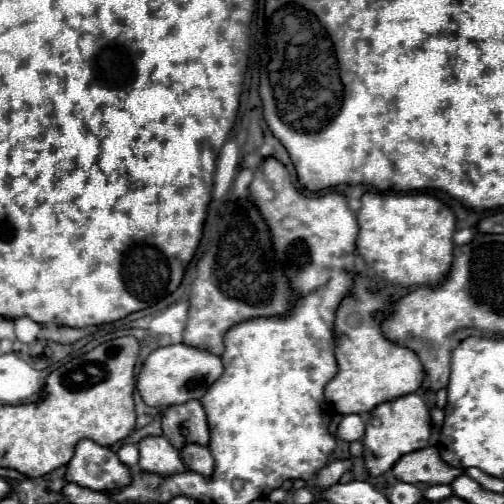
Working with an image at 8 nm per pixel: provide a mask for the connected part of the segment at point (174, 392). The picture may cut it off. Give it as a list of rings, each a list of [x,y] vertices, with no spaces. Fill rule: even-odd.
[[[175,344],[157,348],[147,356],[137,376],[137,390],[147,406],[167,408],[171,404],[185,404],[187,400],[199,400],[207,392],[207,382],[211,386],[221,374],[223,364],[219,356],[199,348],[191,348],[187,344]]]

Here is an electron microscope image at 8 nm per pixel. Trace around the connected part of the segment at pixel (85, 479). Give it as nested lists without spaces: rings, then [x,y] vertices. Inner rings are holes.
[[[81,440],[77,444],[75,454],[67,464],[65,478],[97,492],[119,490],[133,480],[131,470],[117,458],[117,454],[93,440]]]

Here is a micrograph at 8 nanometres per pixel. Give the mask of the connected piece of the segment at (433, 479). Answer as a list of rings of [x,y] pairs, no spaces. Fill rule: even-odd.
[[[427,446],[423,450],[405,454],[393,466],[393,474],[401,482],[433,486],[433,484],[451,484],[451,480],[455,480],[461,474],[461,470],[445,464],[435,446]]]

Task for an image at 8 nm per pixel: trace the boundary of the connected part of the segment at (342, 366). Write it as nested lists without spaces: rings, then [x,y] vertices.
[[[357,274],[355,284],[351,288],[351,296],[347,296],[337,310],[335,356],[339,372],[325,386],[325,400],[331,402],[339,414],[365,414],[387,400],[395,400],[399,396],[421,390],[425,374],[417,354],[409,348],[389,342],[381,334],[379,322],[373,318],[377,310],[383,310],[385,314],[391,312],[393,300],[385,292],[389,288],[391,286],[387,282],[381,282],[377,276]]]

